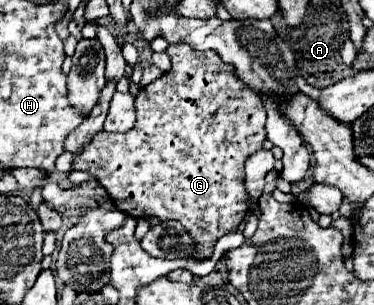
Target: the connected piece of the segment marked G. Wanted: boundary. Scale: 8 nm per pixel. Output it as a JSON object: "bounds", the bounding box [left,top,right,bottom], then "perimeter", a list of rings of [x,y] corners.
{"bounds":[72,44,266,258],"perimeter":[[[170,44],[166,52],[172,60],[172,68],[152,84],[140,88],[136,96],[134,128],[126,134],[98,132],[82,154],[74,158],[72,168],[94,174],[110,194],[114,206],[126,216],[156,216],[158,220],[182,222],[196,240],[194,258],[208,258],[216,240],[236,230],[248,210],[244,162],[258,152],[266,140],[266,110],[262,98],[254,94],[254,90],[234,74],[234,66],[222,62],[214,50],[198,52],[190,46]]]}

